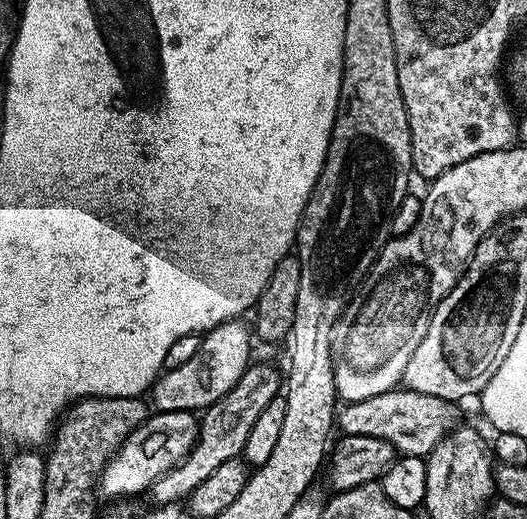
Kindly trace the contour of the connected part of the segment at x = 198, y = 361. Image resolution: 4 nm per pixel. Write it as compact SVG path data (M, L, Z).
M243 319L226 321L215 329L209 329L202 334L197 352L193 354L193 359L188 359L186 363L181 363L181 367L173 367L160 372L159 376L156 377L154 385L149 390L150 404L160 413L168 413L169 411L190 413L207 409L210 405L222 399L234 385L239 383L239 380L243 378L243 372L249 368L247 359L251 355L251 337L253 341L253 333L249 328L248 322L247 325L245 322L246 320Z

